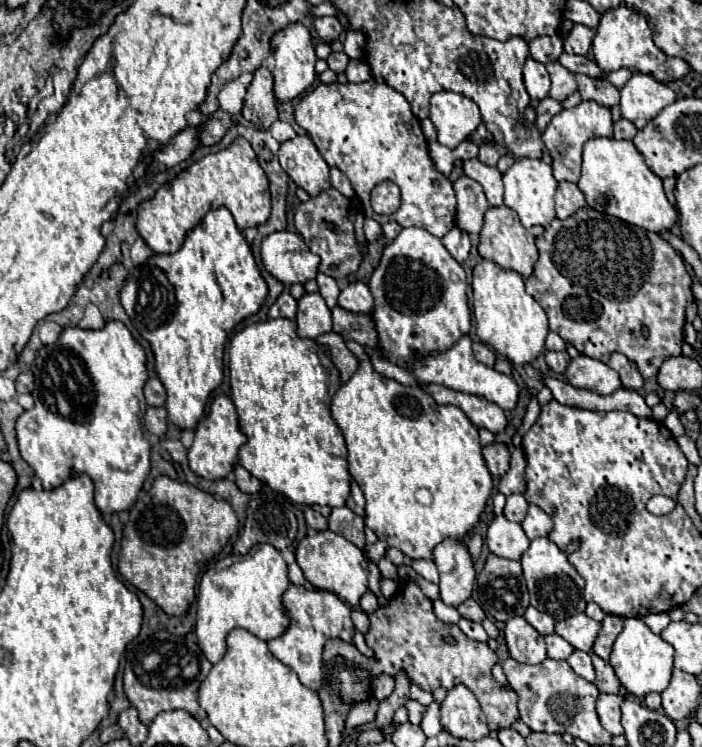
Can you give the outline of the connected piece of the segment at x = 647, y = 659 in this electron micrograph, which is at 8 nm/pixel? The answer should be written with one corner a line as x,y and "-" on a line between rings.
627,619
613,645
609,663
621,685
637,697
645,697
653,691
661,693
671,681
673,661
661,649
635,649
633,645
627,645

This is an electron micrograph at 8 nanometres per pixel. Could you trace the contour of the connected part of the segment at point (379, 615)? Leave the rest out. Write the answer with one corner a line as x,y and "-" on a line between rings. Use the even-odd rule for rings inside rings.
403,583
397,595
387,605
381,605
375,613
369,615
369,621
371,629
365,635
365,641
371,649
375,649
375,659
367,659
349,643
331,639
325,645
325,663
331,663
333,657
341,655
347,663
359,663
361,667
365,667
369,671
369,679
373,679
379,673
395,675
399,669
405,669
411,683
417,683
425,691
435,691
439,687
451,689
453,685
463,683
475,693
487,717
489,729
501,731
511,727
513,721
519,719
517,693
497,687
491,675
491,667
497,663
495,651
491,651
487,643
479,643
463,635
463,631
457,625
439,621
433,613
431,599
427,599
415,583
-
445,635
455,637
455,643
449,645
445,641

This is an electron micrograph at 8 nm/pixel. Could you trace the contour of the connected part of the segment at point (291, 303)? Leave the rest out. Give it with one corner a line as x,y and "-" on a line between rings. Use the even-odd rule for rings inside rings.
285,289
277,301
271,305
269,309
269,317
285,317
285,319
295,319
297,315
297,301
289,295
289,291

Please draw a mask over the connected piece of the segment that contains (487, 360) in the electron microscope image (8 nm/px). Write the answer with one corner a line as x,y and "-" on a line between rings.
475,341
475,343
473,343
473,351
475,351
475,359
477,359
477,361
493,367
493,363
495,363
495,353
493,353
485,343

